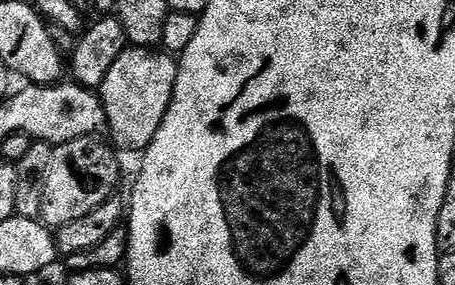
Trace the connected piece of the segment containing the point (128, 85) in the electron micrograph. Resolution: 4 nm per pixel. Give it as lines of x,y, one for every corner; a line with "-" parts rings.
126,48
99,88
109,136
118,150
144,152
173,101
175,79
178,77
177,61
170,54
161,53
159,56
156,53
150,49

